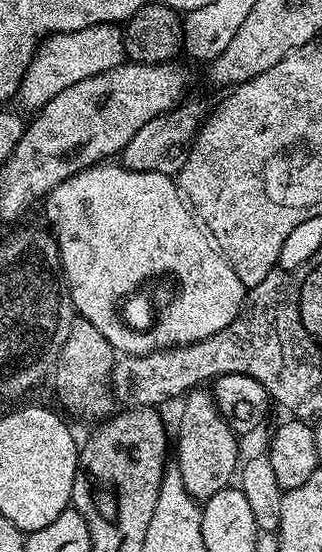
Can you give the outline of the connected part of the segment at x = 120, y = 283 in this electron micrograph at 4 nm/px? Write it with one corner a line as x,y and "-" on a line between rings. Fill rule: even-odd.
121,164
88,166
55,187
44,199
43,205
46,216
53,221
51,230
61,248
63,277
69,288
73,309
80,317
91,320
99,332
103,332
114,351
145,356
156,351
156,346
187,347
227,329
241,313
247,301
246,286
239,280
235,268
231,268
228,257
211,248
208,241
193,242
193,234
185,230
185,226
195,222
194,215
178,183
170,175
127,170
-
160,274
174,274
177,277
177,295
162,314
160,311
156,315
148,332
131,329
121,316
119,307
122,301
138,293
144,282

